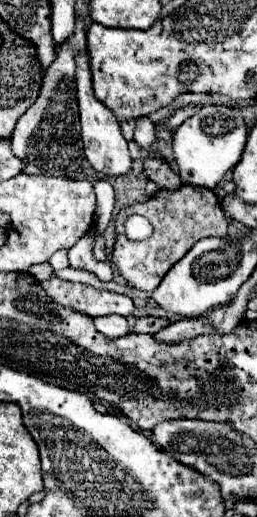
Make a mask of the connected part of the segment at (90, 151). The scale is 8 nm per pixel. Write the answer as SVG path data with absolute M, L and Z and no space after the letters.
M81 53L75 57L75 85L77 85L77 103L79 103L79 117L81 117L81 139L83 139L83 151L87 161L95 171L105 173L107 177L119 177L125 175L131 169L131 157L127 149L127 141L121 137L119 121L107 109L93 93L93 83L91 83L91 67L89 67L89 55Z

